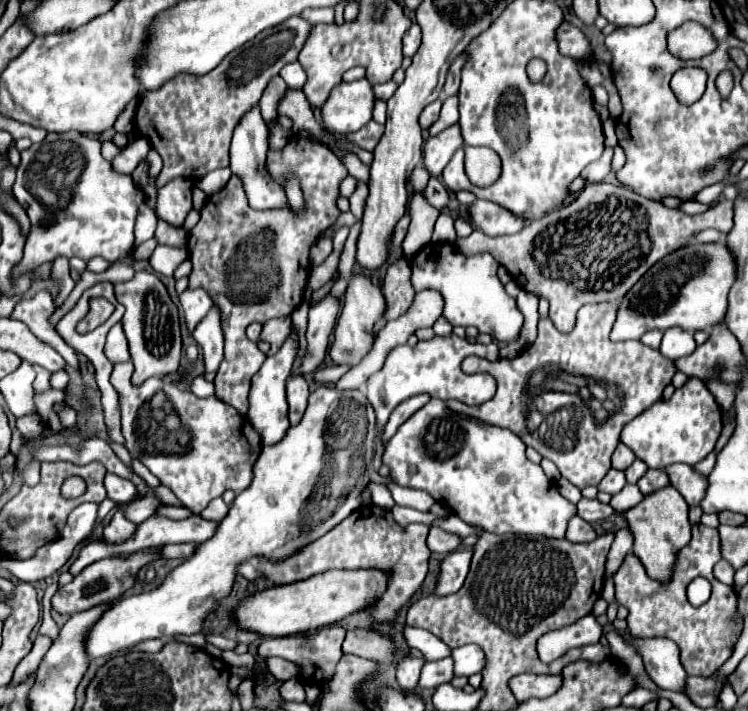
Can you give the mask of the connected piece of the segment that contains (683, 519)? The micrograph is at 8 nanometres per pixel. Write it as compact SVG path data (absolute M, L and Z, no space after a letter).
M665 486L661 490L651 492L637 506L633 506L631 510L625 512L627 524L635 536L633 552L643 562L643 566L647 568L647 574L651 578L669 580L671 568L673 568L673 562L675 562L679 550L691 538L691 524L689 524L687 512L689 512L689 506L675 486Z

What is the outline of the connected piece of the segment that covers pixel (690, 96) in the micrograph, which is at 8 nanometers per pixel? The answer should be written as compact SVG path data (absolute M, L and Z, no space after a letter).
M681 68L671 80L671 88L683 104L693 104L703 96L705 80L703 68Z

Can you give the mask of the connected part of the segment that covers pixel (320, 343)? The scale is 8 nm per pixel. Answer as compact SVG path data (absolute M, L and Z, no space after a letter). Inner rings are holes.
M331 292L325 294L325 298L321 298L315 306L311 306L307 332L305 332L309 354L303 358L303 366L293 370L291 376L307 376L323 362L329 346L329 334L335 328L339 308L341 308L341 300L335 298Z

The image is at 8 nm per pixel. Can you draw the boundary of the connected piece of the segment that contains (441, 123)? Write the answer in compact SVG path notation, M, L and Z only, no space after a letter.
M449 96L445 102L443 102L443 108L441 108L441 116L439 120L434 122L429 128L430 136L435 136L449 128L451 124L455 124L459 120L459 104L457 104L457 96Z

